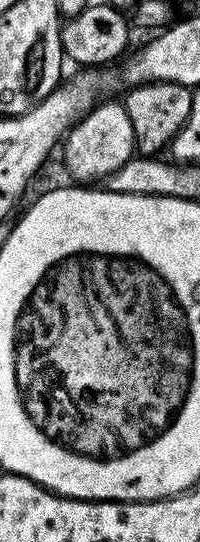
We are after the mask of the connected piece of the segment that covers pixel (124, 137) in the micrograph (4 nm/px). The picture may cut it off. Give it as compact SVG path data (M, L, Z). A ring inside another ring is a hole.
M100 103L91 109L75 127L67 133L61 144L63 160L67 168L76 176L79 182L95 182L91 180L106 181L113 170L121 170L125 162L136 155L135 135L133 122L129 122L129 114L122 103Z

